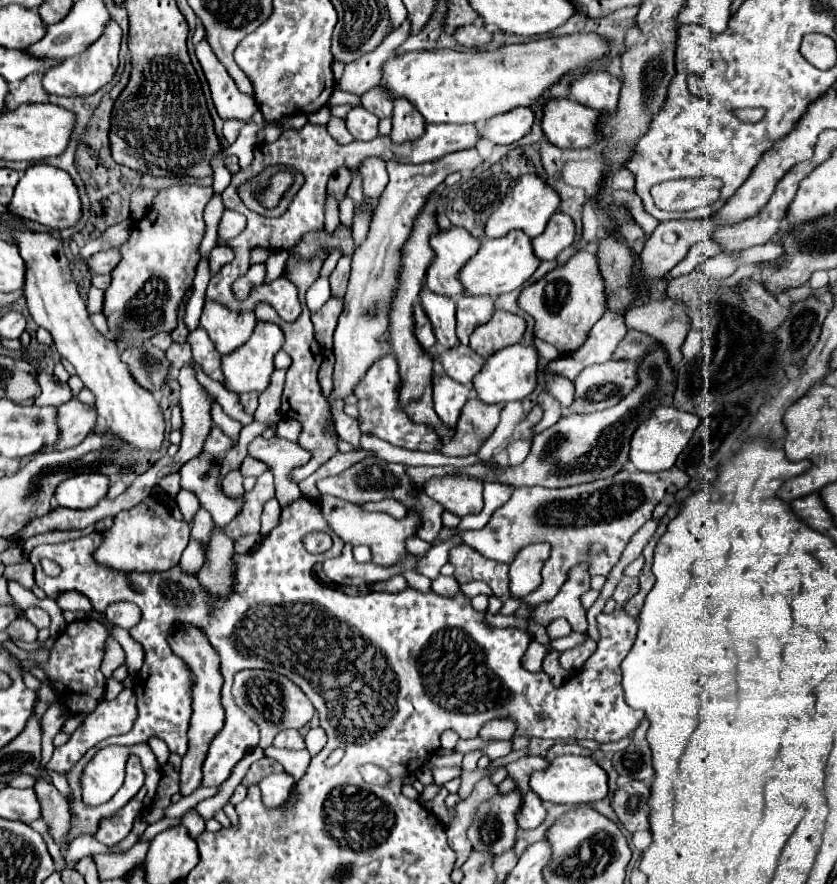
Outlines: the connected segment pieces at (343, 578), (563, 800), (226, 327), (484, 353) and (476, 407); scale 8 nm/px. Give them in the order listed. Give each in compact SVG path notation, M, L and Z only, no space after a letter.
M345 544L343 554L333 560L323 562L323 572L337 584L337 586L371 586L375 582L387 580L389 576L397 574L397 570L385 570L373 562L357 564L353 558L353 546Z
M559 756L555 758L545 770L533 772L529 778L529 788L543 800L553 804L591 804L603 800L607 796L607 774L605 770L593 760L583 756Z
M207 302L199 326L203 326L221 354L231 354L241 348L253 334L257 318L253 312L235 314L217 302Z
M495 310L491 320L487 324L479 326L471 334L469 346L481 358L489 358L493 352L497 352L497 350L501 350L501 348L505 348L509 344L517 344L525 334L525 326L527 324L525 324L525 320L521 316Z
M469 400L461 410L461 424L453 440L441 446L445 456L473 456L487 442L501 420L503 406L489 406L481 400Z

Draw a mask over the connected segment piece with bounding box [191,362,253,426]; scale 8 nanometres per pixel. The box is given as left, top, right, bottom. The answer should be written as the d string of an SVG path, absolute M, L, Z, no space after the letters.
M191 362L191 364L193 364L193 368L195 368L195 376L197 376L197 380L207 388L207 392L211 392L211 396L215 396L215 400L223 406L223 410L225 410L231 418L237 418L243 426L253 422L253 414L245 412L243 404L237 400L237 394L227 392L227 390L223 388L223 384L211 380L211 378L201 370L201 366L199 366L197 362Z

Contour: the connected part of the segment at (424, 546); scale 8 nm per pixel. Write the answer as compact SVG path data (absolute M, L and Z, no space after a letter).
M411 538L409 540L409 544L407 544L407 548L409 548L409 552L413 554L413 556L417 556L417 558L423 558L429 550L431 550L431 546L427 544L427 542L423 542L421 538Z

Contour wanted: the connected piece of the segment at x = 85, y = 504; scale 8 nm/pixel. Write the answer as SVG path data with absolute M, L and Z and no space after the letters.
M79 474L61 482L55 490L55 500L65 508L91 508L107 494L109 478L103 474Z

